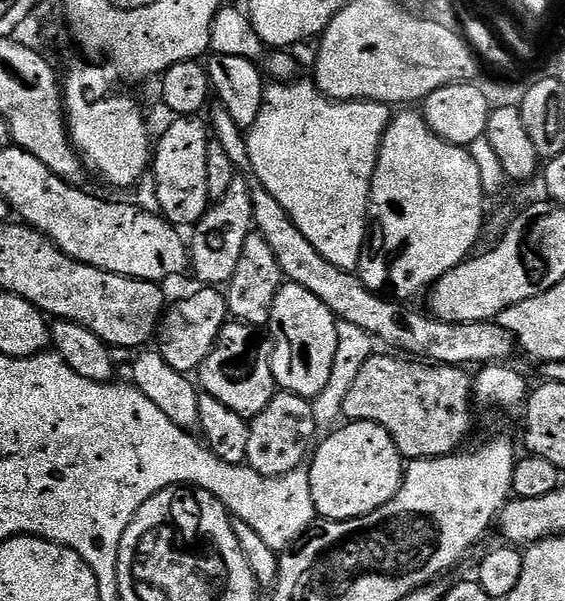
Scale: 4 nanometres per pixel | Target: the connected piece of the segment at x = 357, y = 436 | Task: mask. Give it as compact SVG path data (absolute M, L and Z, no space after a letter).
M348 421L343 425L345 427L337 426L325 434L329 435L321 441L320 448L318 443L310 459L312 467L307 468L310 493L321 520L357 519L368 515L393 499L404 480L406 460L386 429L377 423Z

